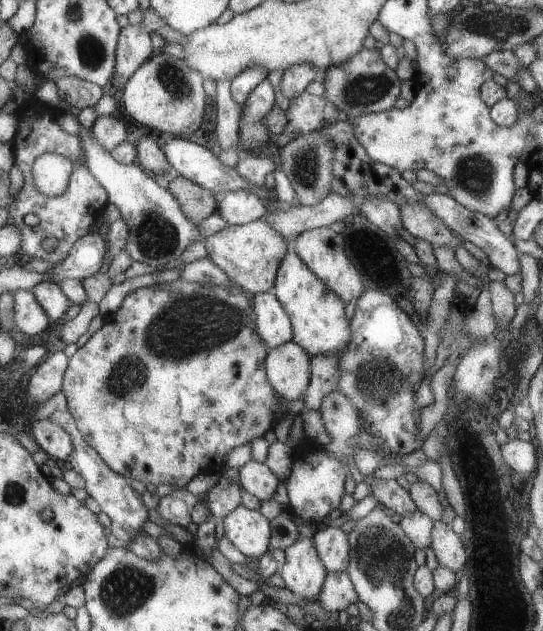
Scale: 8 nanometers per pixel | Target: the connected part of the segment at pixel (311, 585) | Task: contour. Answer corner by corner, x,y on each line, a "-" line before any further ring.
300,534
284,552
285,562
279,571
286,588
302,598
316,599
328,571
318,555
313,537

